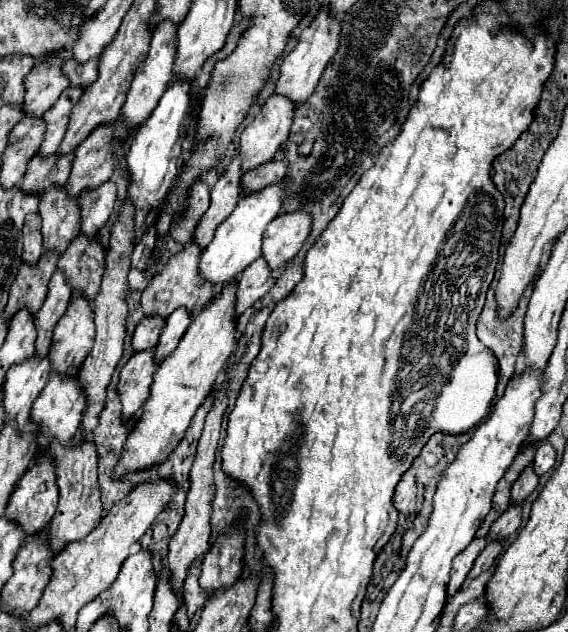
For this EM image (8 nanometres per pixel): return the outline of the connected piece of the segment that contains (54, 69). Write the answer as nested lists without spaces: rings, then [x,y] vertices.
[[[64,51],[54,61],[44,61],[44,57],[34,65],[30,75],[26,77],[26,95],[22,103],[24,115],[42,117],[60,97],[60,93],[68,87],[66,77],[62,75],[62,61],[70,59],[70,51]]]

